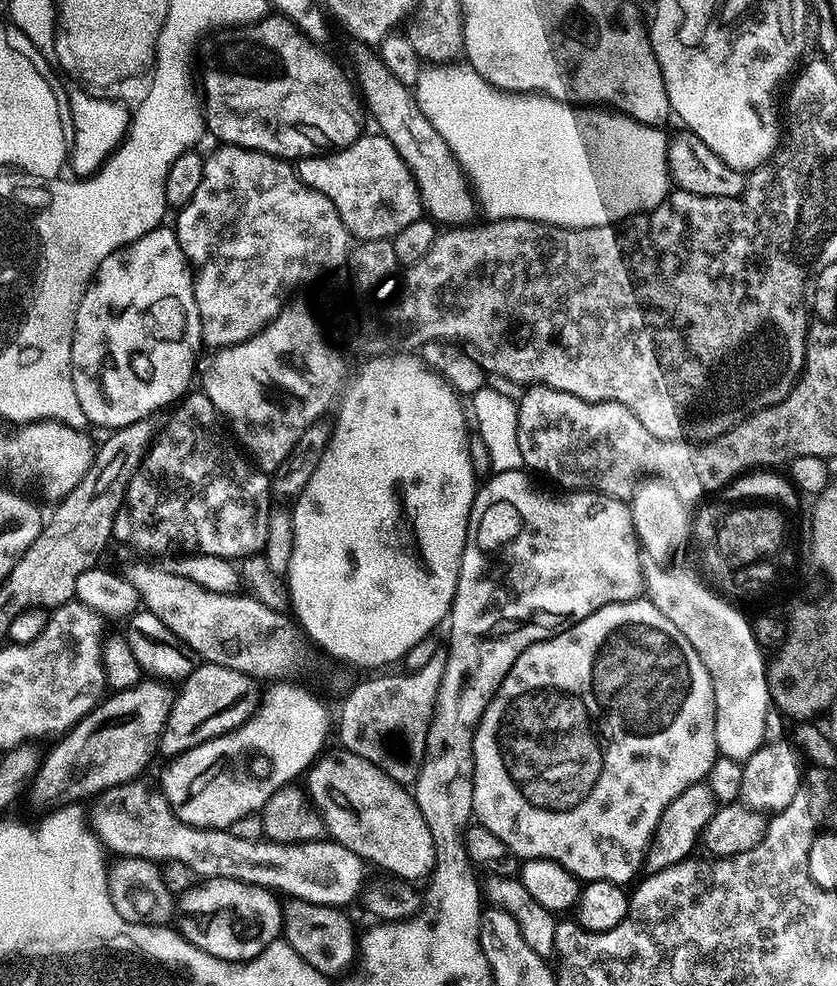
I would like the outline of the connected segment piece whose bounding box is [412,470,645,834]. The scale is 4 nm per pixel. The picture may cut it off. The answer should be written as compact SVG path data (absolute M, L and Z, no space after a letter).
M524 470L496 472L488 476L477 487L476 497L468 515L468 537L464 543L464 553L460 559L458 586L452 599L450 619L446 624L446 629L448 628L448 657L444 660L444 673L438 676L438 683L435 685L433 716L430 718L429 732L426 734L424 762L412 786L416 805L422 811L422 816L426 819L426 824L433 834L441 834L440 832L461 833L473 817L474 734L476 733L476 727L480 725L482 714L486 714L486 706L490 706L494 694L502 686L506 674L514 666L518 657L530 646L558 635L561 630L569 628L572 624L582 622L582 618L594 614L594 610L598 610L607 604L635 600L645 591L645 569L640 568L642 549L636 538L631 507L625 501L616 500L613 496L601 496L599 492L591 490L552 490L556 492L547 492L546 489L539 488L531 478L533 479Z

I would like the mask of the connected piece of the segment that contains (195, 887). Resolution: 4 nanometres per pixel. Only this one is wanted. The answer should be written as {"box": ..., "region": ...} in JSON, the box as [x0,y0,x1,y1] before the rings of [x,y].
{"box":[174,877,284,960],"region":[[[226,877],[201,879],[179,893],[174,908],[178,913],[174,924],[180,935],[198,946],[198,950],[206,950],[206,954],[223,960],[252,960],[266,946],[281,939],[284,927],[281,901],[276,901],[264,886]]]}

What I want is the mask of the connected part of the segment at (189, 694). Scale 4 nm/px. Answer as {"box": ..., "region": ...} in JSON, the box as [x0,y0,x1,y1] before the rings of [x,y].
{"box":[159,662,262,757],"region":[[[200,662],[192,669],[192,673],[179,685],[172,701],[172,709],[166,718],[166,726],[160,735],[159,751],[165,752],[165,757],[181,756],[186,750],[198,746],[207,740],[218,738],[227,732],[233,732],[238,726],[242,726],[256,713],[256,705],[260,703],[262,695],[257,681],[247,676],[246,672],[228,669],[226,666]]]}

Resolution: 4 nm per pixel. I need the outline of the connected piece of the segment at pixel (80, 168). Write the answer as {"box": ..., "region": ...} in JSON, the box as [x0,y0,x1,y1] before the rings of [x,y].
{"box":[66,90,130,178],"region":[[[87,90],[75,91],[66,96],[66,112],[70,117],[70,172],[72,168],[73,177],[87,178],[96,175],[100,171],[100,167],[108,161],[108,157],[119,148],[120,143],[127,136],[130,112],[123,103],[97,98]]]}

